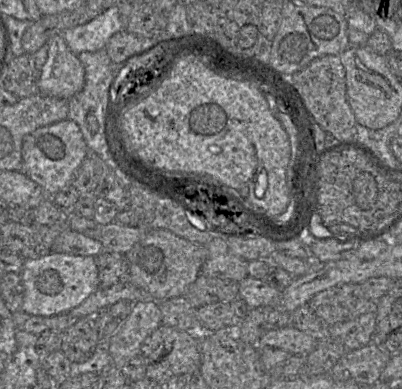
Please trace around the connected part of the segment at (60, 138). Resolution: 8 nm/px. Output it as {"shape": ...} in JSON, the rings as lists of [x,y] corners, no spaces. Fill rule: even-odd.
{"shape":[[[70,118],[42,126],[27,134],[22,144],[22,170],[53,196],[69,185],[88,153],[88,146],[79,125]]]}

